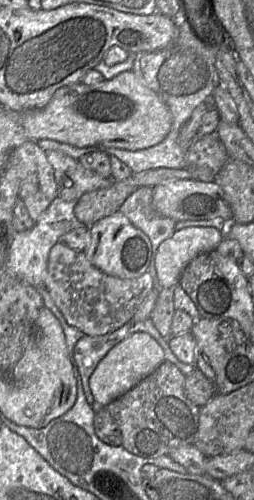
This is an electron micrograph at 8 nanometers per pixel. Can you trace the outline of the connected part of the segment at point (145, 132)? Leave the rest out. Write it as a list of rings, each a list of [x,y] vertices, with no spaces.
[[[130,70],[96,85],[63,86],[45,107],[18,113],[16,119],[28,140],[48,139],[78,148],[101,146],[136,151],[163,141],[170,132],[173,116],[160,97]]]

